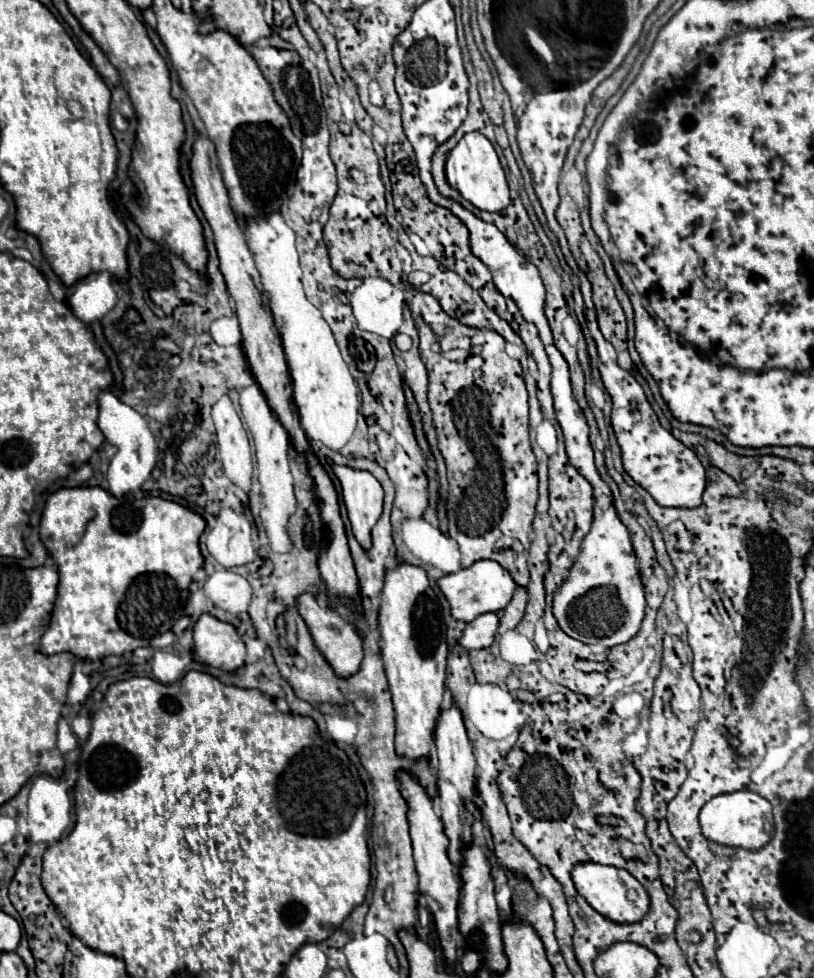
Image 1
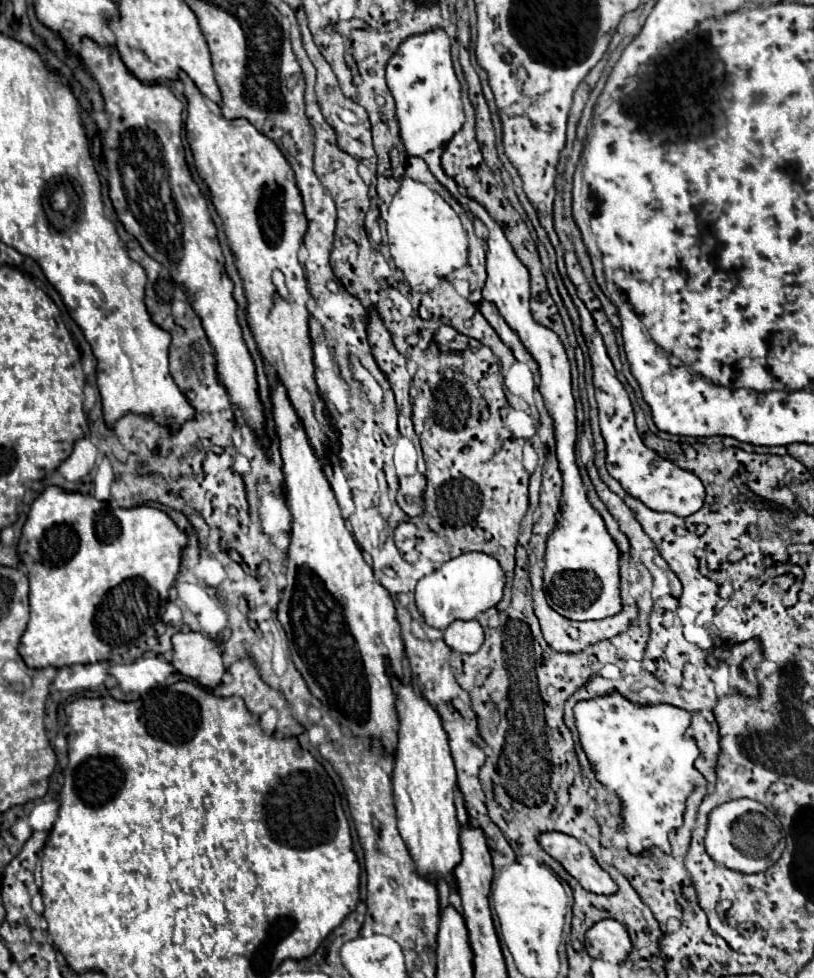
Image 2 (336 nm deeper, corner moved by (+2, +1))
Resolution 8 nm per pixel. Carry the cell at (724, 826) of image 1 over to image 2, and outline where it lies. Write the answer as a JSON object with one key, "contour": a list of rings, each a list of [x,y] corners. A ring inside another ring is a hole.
{"contour":[[[741,798],[725,802],[709,814],[705,848],[717,864],[735,872],[755,874],[771,868],[779,860],[785,844],[781,844],[781,828],[777,816],[757,800]]]}

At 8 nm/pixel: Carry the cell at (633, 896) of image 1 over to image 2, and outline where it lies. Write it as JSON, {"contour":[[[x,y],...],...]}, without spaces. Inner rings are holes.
{"contour":[[[543,832],[537,836],[541,848],[561,862],[561,866],[589,892],[593,894],[613,894],[617,892],[617,884],[611,876],[597,864],[587,844],[575,840],[563,832]]]}

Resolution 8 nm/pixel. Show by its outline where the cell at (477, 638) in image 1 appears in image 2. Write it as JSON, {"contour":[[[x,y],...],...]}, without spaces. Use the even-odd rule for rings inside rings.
{"contour":[[[455,620],[445,628],[445,644],[461,654],[473,654],[483,644],[483,628],[477,620]]]}

